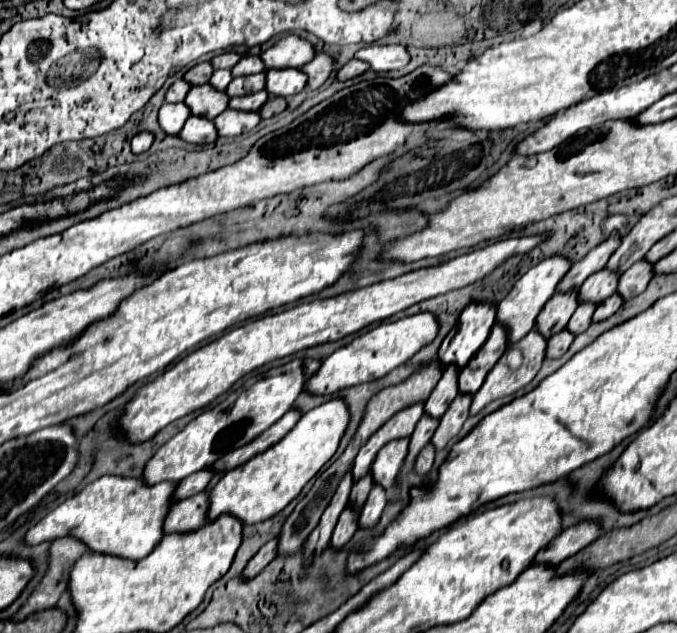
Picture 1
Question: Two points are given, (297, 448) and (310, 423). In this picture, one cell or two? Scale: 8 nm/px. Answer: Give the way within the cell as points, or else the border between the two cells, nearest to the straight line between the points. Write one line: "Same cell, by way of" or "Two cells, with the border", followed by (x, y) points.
Same cell, by way of (304, 436)

